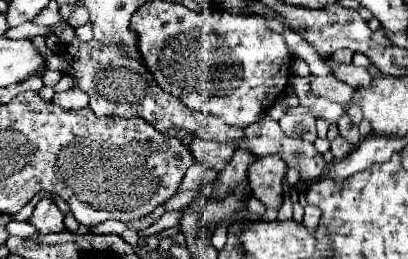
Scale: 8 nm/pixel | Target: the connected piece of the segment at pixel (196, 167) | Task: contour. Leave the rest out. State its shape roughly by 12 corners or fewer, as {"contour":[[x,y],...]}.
{"contour":[[192,164],[180,188],[200,188],[206,166]]}

